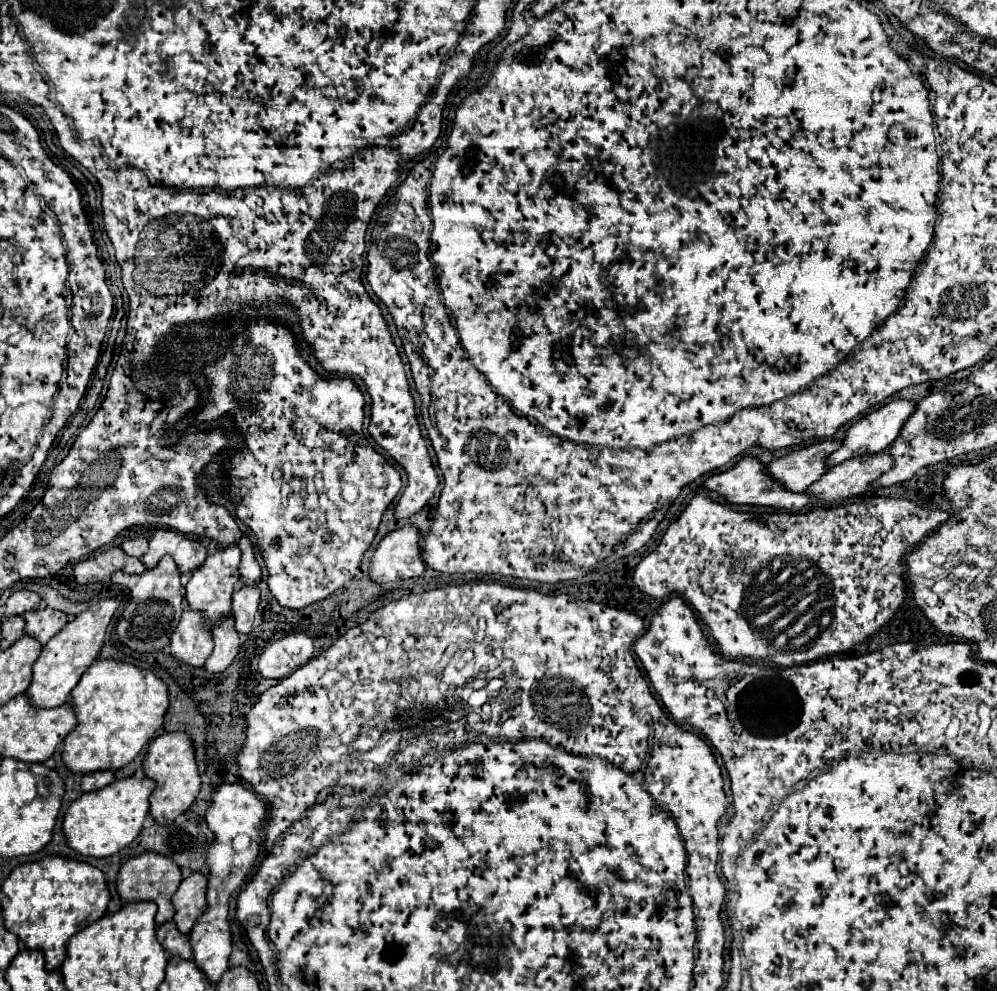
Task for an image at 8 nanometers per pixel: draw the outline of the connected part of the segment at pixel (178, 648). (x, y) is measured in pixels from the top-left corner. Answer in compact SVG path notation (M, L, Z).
M184 610L172 634L170 654L192 668L202 668L212 654L212 636L204 630L204 618L194 610Z

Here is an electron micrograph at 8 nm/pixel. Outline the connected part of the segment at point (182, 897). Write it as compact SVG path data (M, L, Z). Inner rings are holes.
M190 874L182 880L180 888L172 896L174 918L172 922L180 930L180 934L190 932L196 918L206 910L206 882L202 874Z

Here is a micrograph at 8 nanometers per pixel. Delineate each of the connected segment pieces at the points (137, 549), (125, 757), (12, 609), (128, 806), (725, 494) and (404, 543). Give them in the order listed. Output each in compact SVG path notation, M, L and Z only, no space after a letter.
M134 538L134 540L126 540L122 546L120 546L128 556L136 556L136 558L142 558L144 552L148 550L148 540L146 538Z
M96 660L72 690L70 704L78 718L78 724L64 738L64 750L62 750L64 766L72 774L90 774L96 770L114 772L132 762L140 754L140 750L150 742L154 732L160 728L164 714L168 710L168 688L160 678L156 678L148 670L136 668L132 664L120 664L114 660Z
M20 590L20 592L14 592L8 602L6 602L6 610L4 610L4 616L22 616L24 612L28 610L34 610L40 606L40 596L34 594L34 592L28 592L28 590Z
M122 778L106 786L104 790L94 790L92 794L82 794L70 804L64 814L62 832L66 844L82 856L106 858L128 846L142 830L144 818L148 814L148 798L154 790L154 782L148 778Z
M742 458L740 462L734 464L734 468L728 468L724 472L712 474L704 480L702 484L706 490L718 492L728 504L748 504L748 506L768 506L774 510L788 510L788 512L802 512L810 506L812 498L808 498L808 494L792 494L792 492L784 492L782 486L778 486L778 482L774 482L766 472L764 466L756 460L756 458Z
M402 526L386 534L368 568L368 576L376 584L386 584L394 580L406 580L420 576L426 568L420 558L420 532L414 526Z

